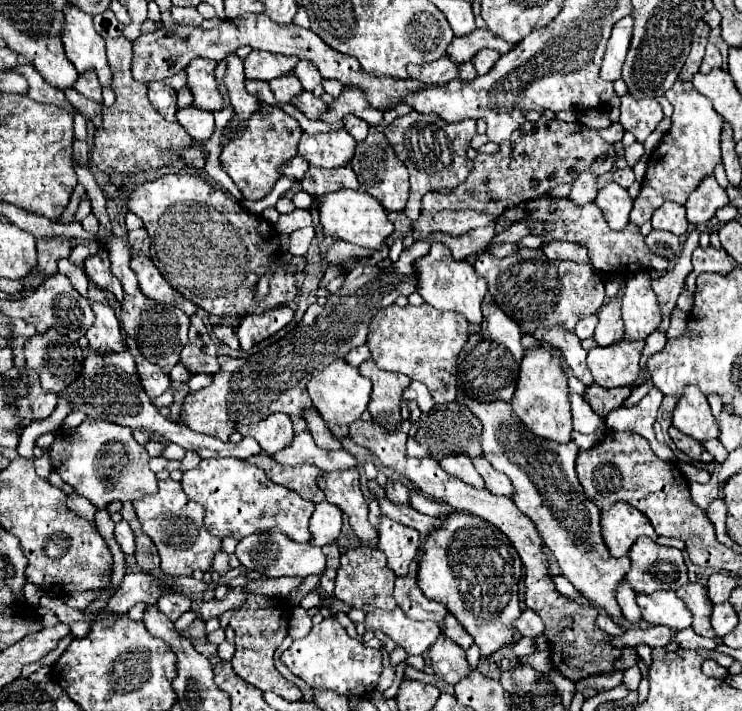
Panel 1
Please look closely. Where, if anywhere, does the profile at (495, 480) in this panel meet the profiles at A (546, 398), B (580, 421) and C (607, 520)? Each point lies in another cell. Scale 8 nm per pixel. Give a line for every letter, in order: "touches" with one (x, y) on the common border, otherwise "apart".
A: apart
B: apart
C: apart

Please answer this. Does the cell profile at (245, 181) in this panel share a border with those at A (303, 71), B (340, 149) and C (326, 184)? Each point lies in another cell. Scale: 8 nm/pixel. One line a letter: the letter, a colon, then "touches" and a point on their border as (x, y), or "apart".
A: apart
B: touches (298, 142)
C: apart

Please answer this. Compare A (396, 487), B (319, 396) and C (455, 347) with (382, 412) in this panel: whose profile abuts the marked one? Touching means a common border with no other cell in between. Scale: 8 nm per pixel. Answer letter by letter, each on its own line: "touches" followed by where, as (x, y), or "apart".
A: apart
B: touches (371, 385)
C: touches (391, 371)

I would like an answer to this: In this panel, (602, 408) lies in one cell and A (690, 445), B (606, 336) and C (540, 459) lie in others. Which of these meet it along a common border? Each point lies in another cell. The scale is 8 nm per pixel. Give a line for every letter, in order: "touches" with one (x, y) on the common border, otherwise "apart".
A: apart
B: apart
C: apart

